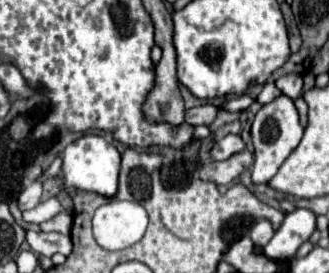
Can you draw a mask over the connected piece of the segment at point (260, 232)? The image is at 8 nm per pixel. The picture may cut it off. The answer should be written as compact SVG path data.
M259 220L259 222L253 224L251 240L255 242L255 246L263 248L271 238L273 238L273 228L271 228L271 224L267 220Z

